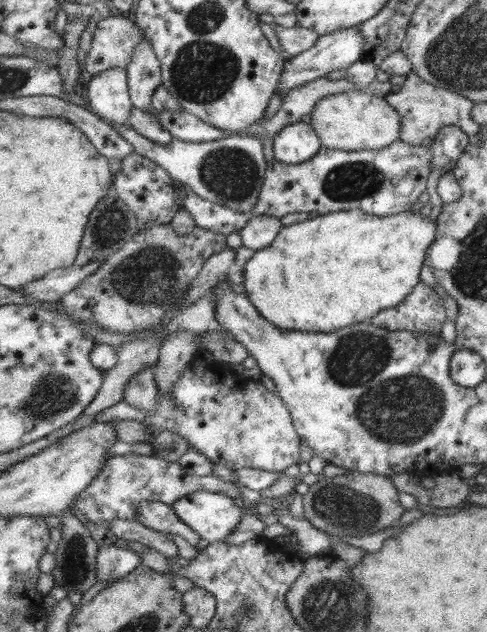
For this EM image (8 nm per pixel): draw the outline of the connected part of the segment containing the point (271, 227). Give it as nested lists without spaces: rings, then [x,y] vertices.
[[[256,215],[239,232],[242,245],[260,250],[273,243],[276,235],[283,229],[281,219],[273,216]]]

